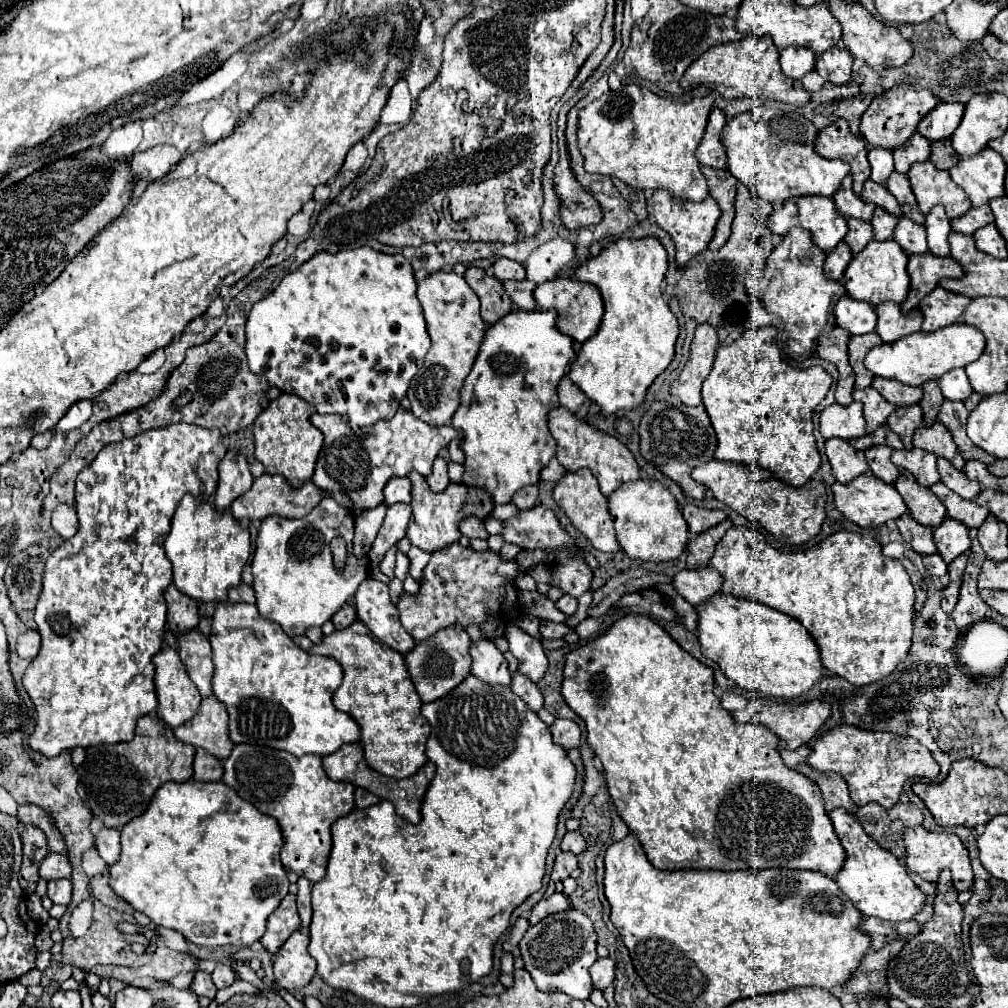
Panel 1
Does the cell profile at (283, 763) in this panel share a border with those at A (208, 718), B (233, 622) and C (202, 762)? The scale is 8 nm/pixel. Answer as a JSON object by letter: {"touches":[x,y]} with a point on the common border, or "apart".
{"A":{"touches":[229,753]},"B":{"touches":[279,749]},"C":{"touches":[222,769]}}

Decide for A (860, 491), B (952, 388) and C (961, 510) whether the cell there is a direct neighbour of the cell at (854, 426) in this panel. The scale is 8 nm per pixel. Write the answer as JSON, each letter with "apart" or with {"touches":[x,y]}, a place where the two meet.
{"A":"apart","B":"apart","C":"apart"}

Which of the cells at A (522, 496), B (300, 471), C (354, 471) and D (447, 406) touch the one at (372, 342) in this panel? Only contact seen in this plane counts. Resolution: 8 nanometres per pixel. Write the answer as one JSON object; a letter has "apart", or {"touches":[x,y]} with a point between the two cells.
{"A":"apart","B":{"touches":[298,396]},"C":{"touches":[348,421]},"D":{"touches":[427,334]}}

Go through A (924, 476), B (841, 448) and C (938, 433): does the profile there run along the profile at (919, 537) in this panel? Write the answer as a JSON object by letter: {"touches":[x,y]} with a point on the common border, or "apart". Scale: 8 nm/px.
{"A":"apart","B":"apart","C":"apart"}

